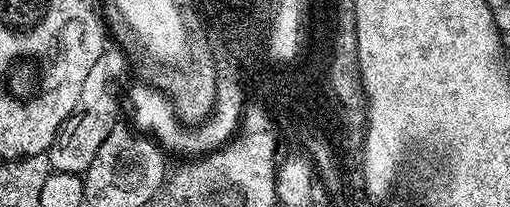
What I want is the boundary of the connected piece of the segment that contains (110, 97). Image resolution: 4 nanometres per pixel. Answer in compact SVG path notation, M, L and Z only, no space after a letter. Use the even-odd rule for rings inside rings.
M104 49L103 55L93 64L89 76L85 78L85 88L81 88L81 100L75 111L67 117L59 134L53 140L49 151L51 169L54 172L69 172L80 176L97 160L97 152L101 152L101 144L105 144L105 136L113 132L120 121L121 98L115 95L115 74L123 74L127 70L127 58L119 50Z

